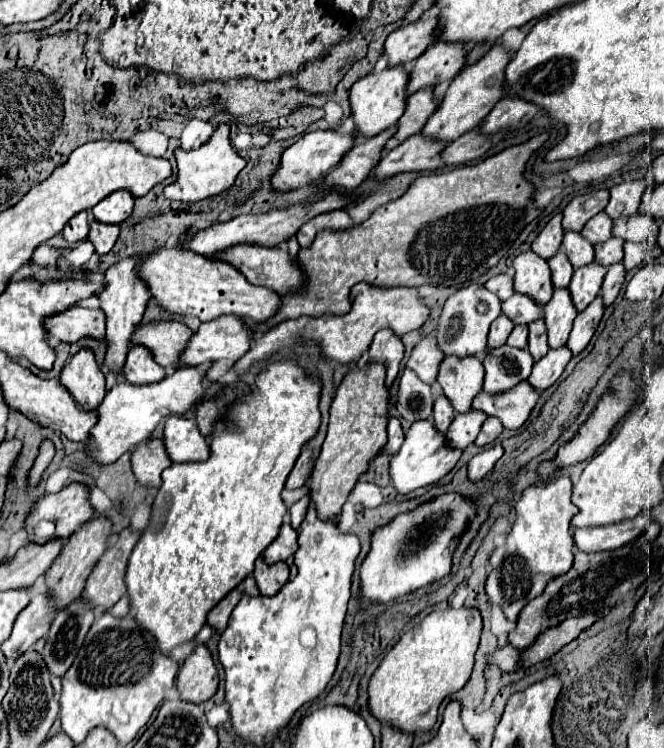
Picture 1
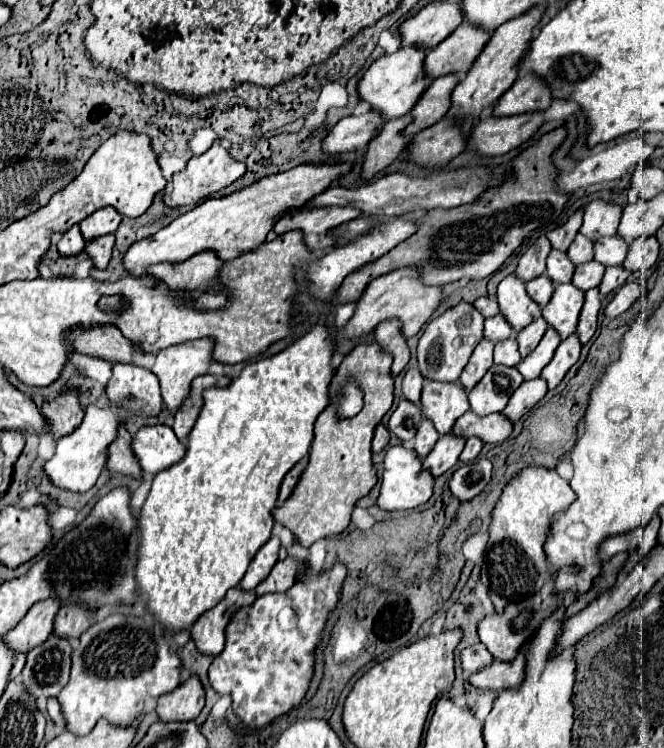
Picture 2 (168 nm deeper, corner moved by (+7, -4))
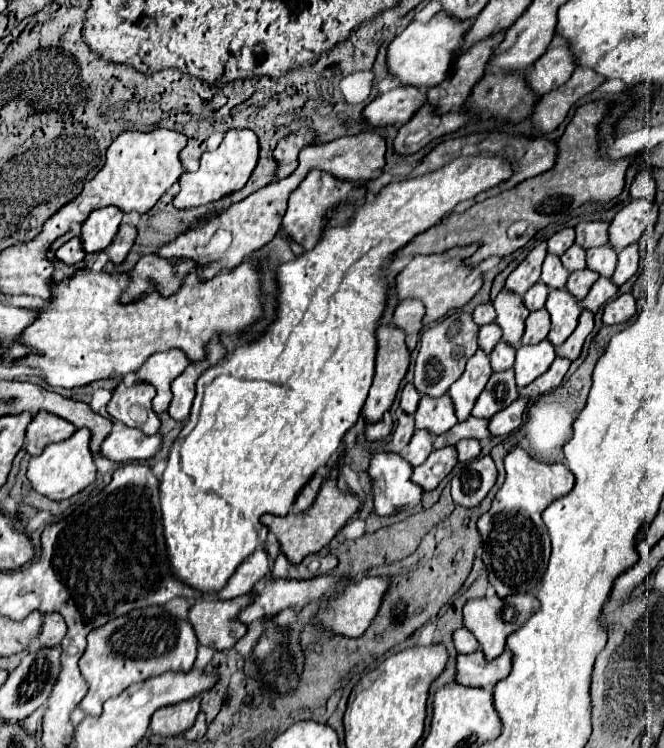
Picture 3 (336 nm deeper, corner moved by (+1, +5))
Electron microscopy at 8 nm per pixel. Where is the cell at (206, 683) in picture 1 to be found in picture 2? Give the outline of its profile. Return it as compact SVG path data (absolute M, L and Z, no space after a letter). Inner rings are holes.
M191 675L175 691L157 699L157 715L161 721L195 719L205 705L205 691L197 675Z

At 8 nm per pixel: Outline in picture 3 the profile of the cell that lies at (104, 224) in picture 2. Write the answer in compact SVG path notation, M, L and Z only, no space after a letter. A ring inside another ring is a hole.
M115 206L99 208L81 226L81 246L87 254L103 252L115 238L123 212Z

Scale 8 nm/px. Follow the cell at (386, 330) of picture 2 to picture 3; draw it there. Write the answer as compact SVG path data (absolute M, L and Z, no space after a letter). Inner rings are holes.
M415 298L401 300L399 306L395 308L393 322L397 328L401 328L407 334L407 348L409 350L413 350L417 344L417 334L423 328L423 322L421 322L423 314L425 314L425 306L423 306L423 302L419 302Z

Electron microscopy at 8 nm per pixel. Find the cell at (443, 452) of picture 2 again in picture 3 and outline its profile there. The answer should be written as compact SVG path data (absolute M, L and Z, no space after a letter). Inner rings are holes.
M453 446L441 448L441 450L433 450L429 454L429 458L417 466L413 470L413 480L417 486L423 488L423 492L431 492L439 486L439 482L453 470L453 466L457 464L457 454Z

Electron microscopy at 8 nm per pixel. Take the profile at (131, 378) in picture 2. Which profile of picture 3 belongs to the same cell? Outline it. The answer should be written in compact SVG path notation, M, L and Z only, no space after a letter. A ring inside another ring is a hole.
M135 382L131 388L119 384L107 404L107 412L125 426L139 428L143 434L155 434L159 430L159 416L151 410L153 396L155 388L149 384Z

